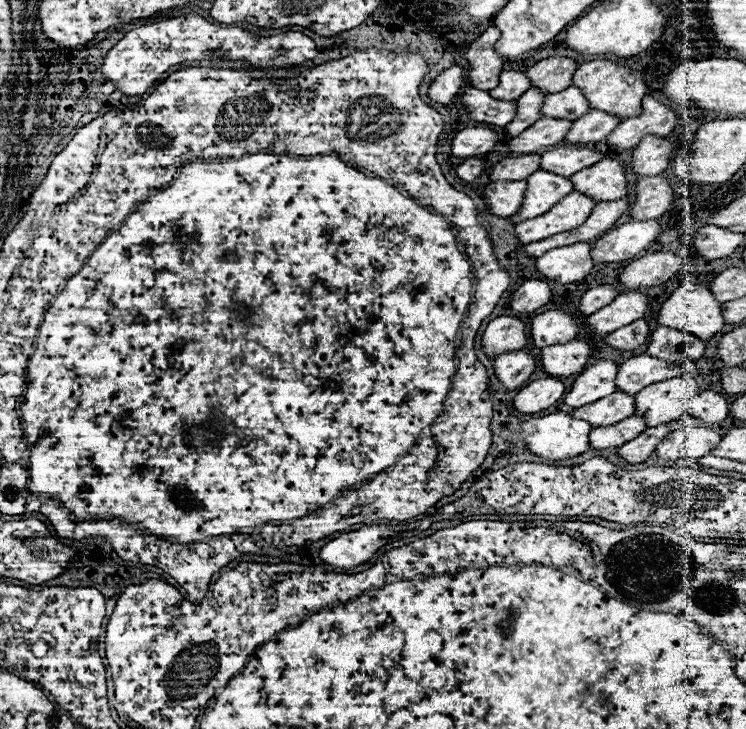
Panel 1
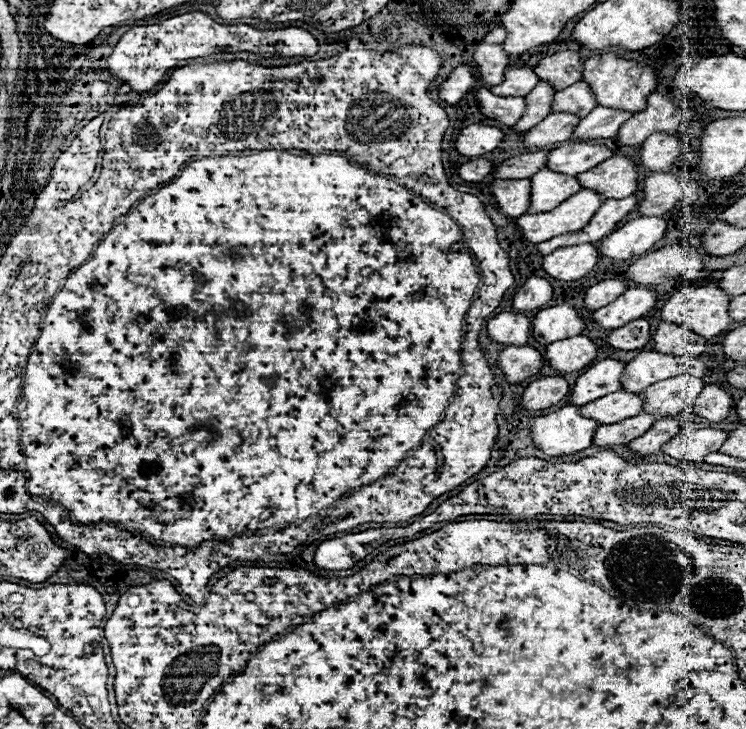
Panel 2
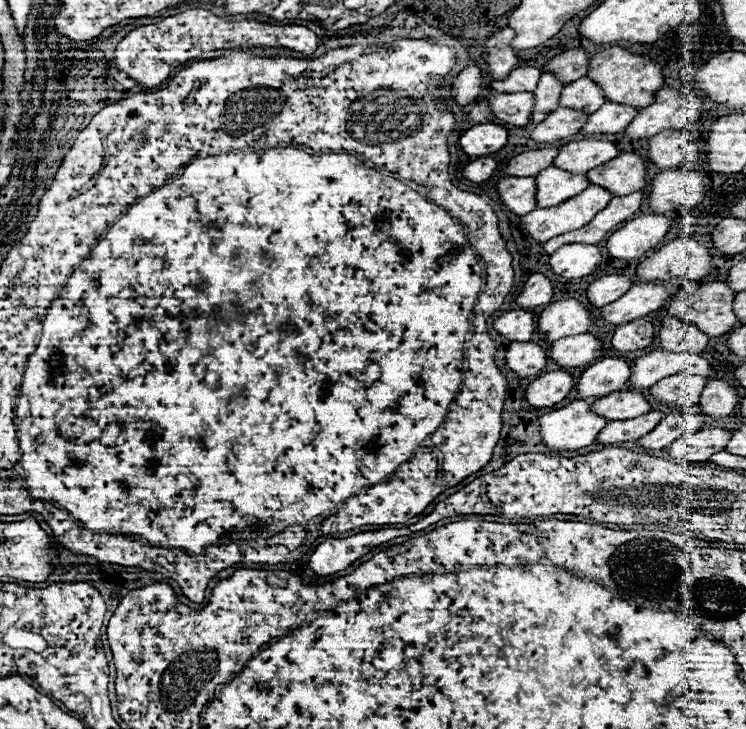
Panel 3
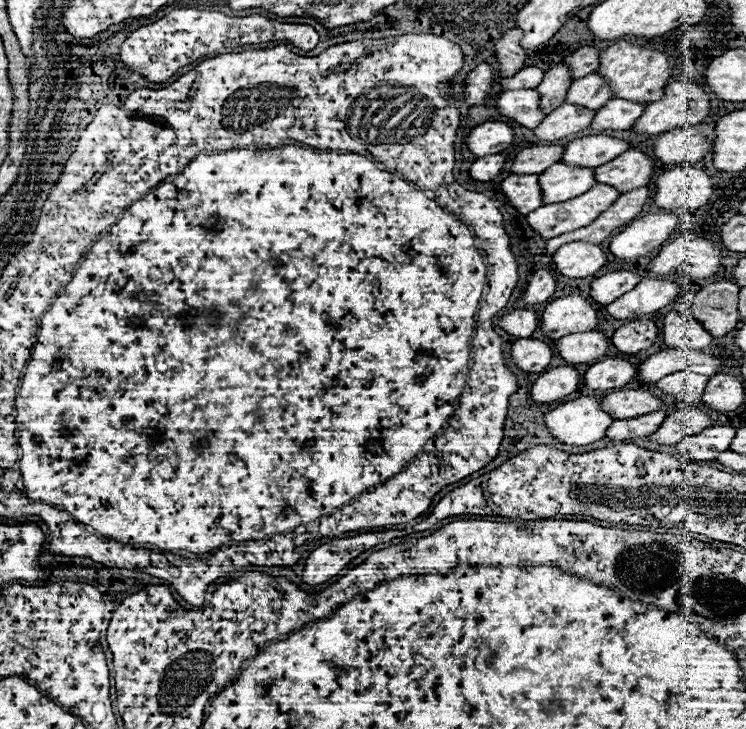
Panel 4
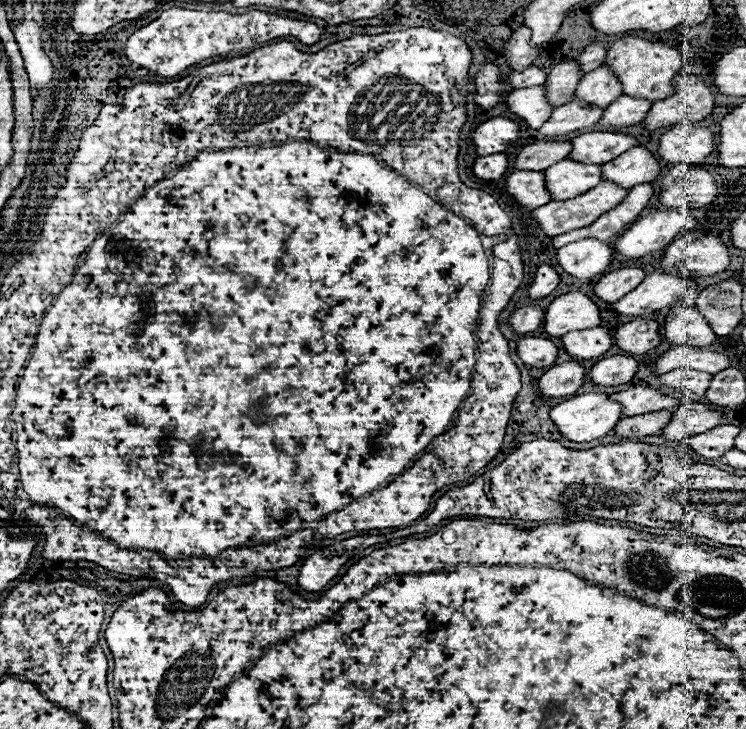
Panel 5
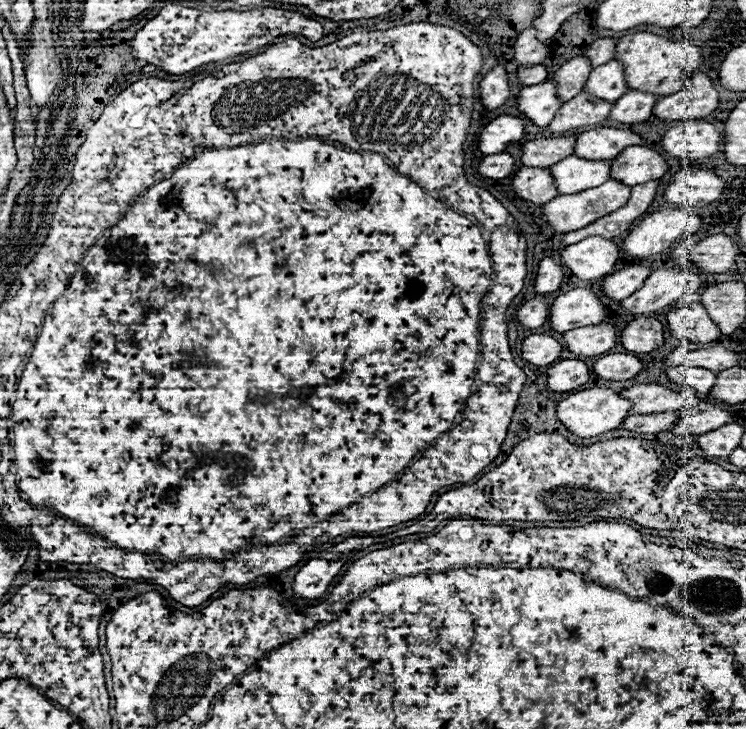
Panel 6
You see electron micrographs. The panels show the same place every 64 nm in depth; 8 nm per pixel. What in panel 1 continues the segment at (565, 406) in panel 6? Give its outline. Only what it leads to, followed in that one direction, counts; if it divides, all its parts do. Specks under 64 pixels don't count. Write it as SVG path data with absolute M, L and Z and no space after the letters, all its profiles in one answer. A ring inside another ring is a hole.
M566 410L532 418L522 424L522 434L530 452L548 460L566 460L586 452L590 448L590 430L592 424L576 420Z

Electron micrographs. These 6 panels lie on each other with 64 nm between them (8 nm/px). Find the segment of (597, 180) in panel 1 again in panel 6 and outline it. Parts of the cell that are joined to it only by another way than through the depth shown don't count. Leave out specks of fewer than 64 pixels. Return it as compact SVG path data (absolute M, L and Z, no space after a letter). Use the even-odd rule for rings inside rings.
M630 146L612 162L612 178L622 184L636 186L648 180L662 178L668 172L668 162L662 154L648 146Z

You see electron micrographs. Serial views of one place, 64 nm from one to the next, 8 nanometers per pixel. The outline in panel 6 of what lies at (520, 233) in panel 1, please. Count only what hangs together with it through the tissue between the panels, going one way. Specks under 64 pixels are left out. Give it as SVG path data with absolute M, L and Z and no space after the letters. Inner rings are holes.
M608 180L598 188L590 188L590 190L578 192L578 194L564 194L564 196L558 196L558 198L550 200L548 204L544 204L544 216L554 226L556 232L580 230L580 228L596 222L604 214L610 214L610 212L622 208L628 202L630 194L632 194L632 186L626 186L618 180Z

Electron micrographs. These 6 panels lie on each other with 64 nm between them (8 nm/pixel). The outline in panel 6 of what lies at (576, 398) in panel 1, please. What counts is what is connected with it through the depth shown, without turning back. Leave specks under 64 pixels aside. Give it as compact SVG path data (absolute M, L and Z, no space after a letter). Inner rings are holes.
M608 354L594 362L594 372L604 380L630 380L642 370L642 362L632 354Z

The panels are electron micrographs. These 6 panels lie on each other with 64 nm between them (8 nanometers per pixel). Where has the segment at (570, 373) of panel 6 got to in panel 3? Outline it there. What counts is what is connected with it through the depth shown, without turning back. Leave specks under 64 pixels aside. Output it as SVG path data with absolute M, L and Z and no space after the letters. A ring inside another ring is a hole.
M554 370L536 378L526 388L526 400L536 408L548 408L564 400L574 386L574 378L568 370Z

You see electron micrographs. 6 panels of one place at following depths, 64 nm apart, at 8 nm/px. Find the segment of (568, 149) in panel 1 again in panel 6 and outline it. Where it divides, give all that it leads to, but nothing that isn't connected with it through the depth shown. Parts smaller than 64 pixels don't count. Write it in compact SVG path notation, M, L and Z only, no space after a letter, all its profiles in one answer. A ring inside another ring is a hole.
M594 128L578 134L574 154L586 160L610 160L616 158L628 146L642 146L644 140L632 130L620 128Z

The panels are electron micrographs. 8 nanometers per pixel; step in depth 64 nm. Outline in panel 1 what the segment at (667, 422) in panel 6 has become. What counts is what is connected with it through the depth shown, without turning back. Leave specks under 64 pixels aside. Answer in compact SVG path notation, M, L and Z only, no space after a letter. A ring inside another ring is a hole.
M630 416L612 426L598 426L590 432L590 446L596 450L618 448L628 440L634 440L646 430L646 420L642 416Z

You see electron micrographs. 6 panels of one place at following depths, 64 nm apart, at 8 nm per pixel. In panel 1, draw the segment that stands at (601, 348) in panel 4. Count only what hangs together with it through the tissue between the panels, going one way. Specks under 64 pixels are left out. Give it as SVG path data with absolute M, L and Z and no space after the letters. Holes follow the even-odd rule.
M574 338L564 344L546 346L540 352L542 366L550 376L570 376L582 372L590 354L592 354L590 344L580 338Z

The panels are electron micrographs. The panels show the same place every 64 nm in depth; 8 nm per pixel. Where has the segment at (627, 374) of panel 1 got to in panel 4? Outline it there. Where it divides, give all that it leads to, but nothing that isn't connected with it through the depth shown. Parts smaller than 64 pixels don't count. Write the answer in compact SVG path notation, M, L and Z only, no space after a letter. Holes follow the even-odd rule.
M670 348L654 356L648 356L638 368L638 380L642 384L652 384L678 370L694 370L704 376L714 376L720 370L720 366L722 366L722 360L716 356L710 356L698 350Z

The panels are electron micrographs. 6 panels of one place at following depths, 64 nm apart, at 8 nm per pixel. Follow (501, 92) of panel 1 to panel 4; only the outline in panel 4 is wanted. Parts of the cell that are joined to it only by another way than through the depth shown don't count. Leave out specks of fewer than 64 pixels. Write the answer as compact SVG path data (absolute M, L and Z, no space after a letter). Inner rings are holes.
M528 66L528 68L522 68L520 72L516 72L514 76L510 78L500 78L498 84L504 88L504 90L520 90L520 88L536 88L544 78L544 70L536 68L536 66Z

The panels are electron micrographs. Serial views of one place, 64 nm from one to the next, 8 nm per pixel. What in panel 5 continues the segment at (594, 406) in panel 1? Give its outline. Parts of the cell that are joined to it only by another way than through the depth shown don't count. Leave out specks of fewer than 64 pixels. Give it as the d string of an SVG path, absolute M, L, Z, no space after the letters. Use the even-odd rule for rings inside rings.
M632 386L624 392L612 394L612 400L620 402L624 406L622 416L638 416L638 414L650 414L650 412L660 412L660 410L676 410L678 400L662 394L656 388L650 386Z

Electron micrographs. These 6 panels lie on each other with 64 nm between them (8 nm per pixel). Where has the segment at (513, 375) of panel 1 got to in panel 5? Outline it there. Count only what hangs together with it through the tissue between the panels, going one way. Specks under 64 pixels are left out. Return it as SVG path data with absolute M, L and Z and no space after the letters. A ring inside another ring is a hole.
M528 336L518 342L518 356L526 366L546 368L552 366L558 356L558 346L542 336Z

